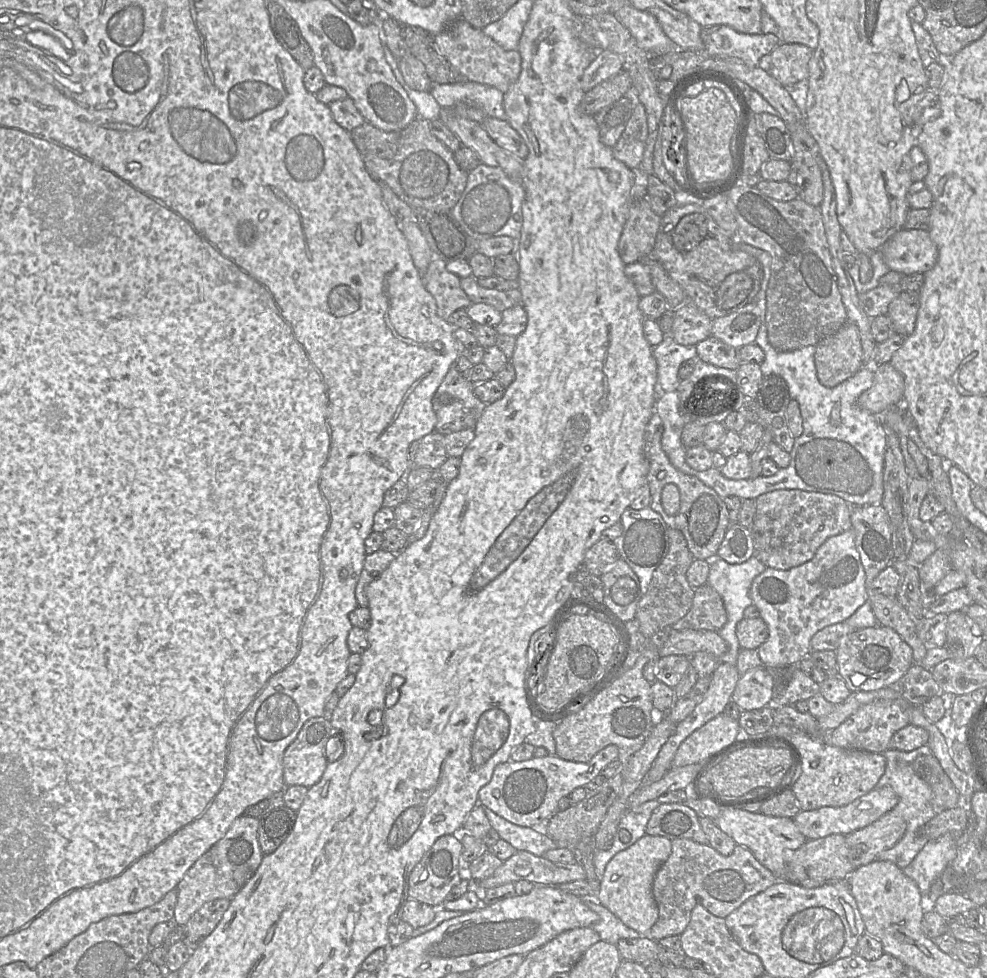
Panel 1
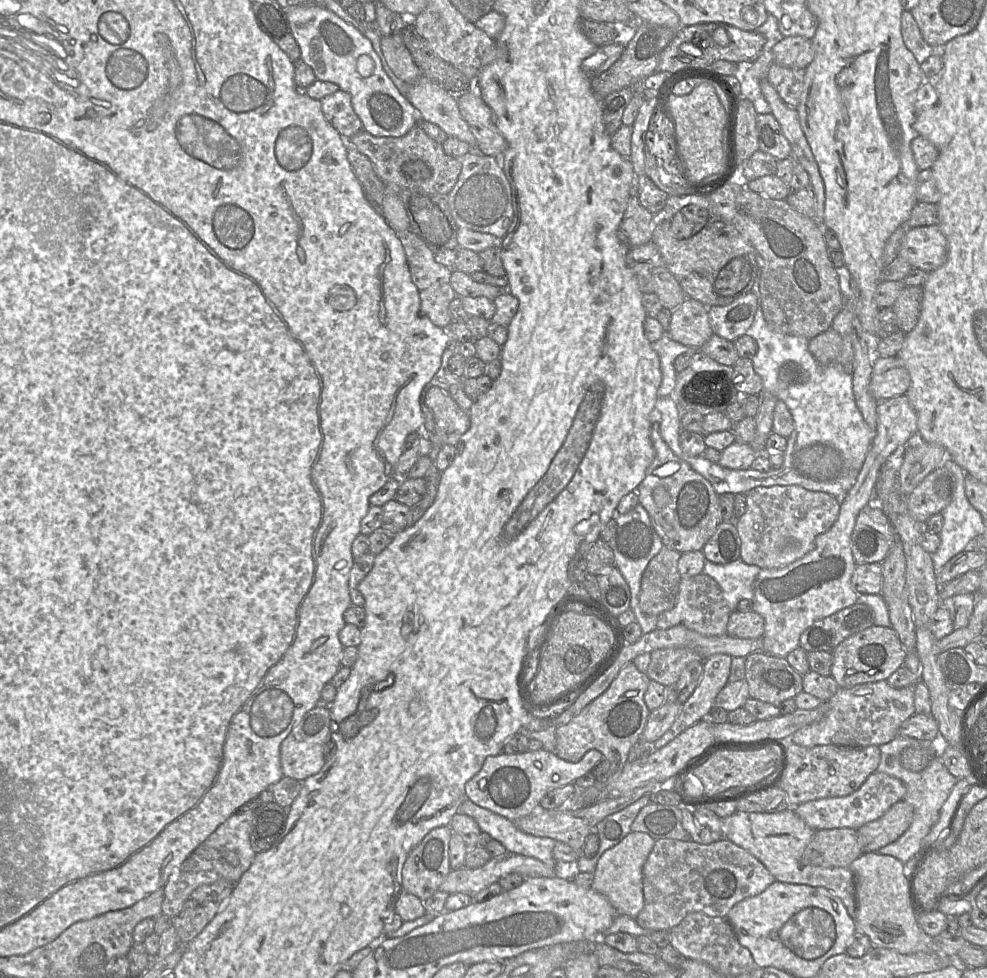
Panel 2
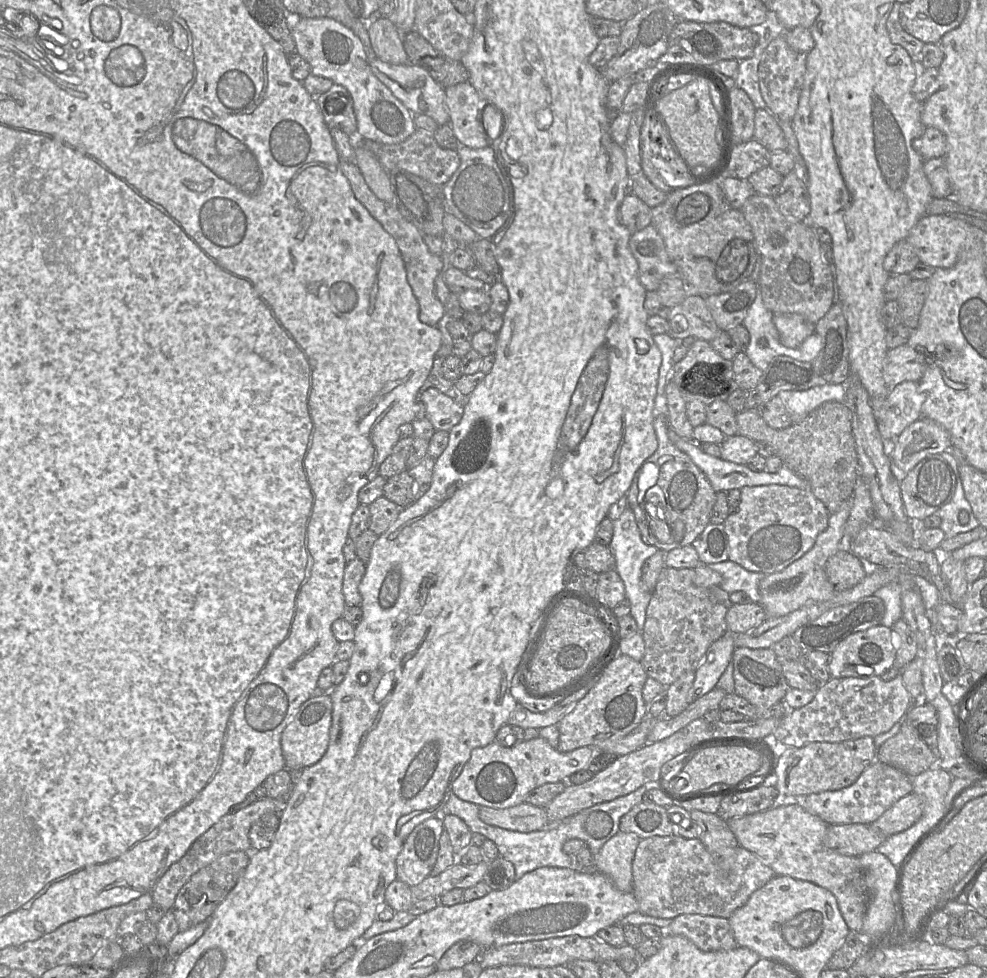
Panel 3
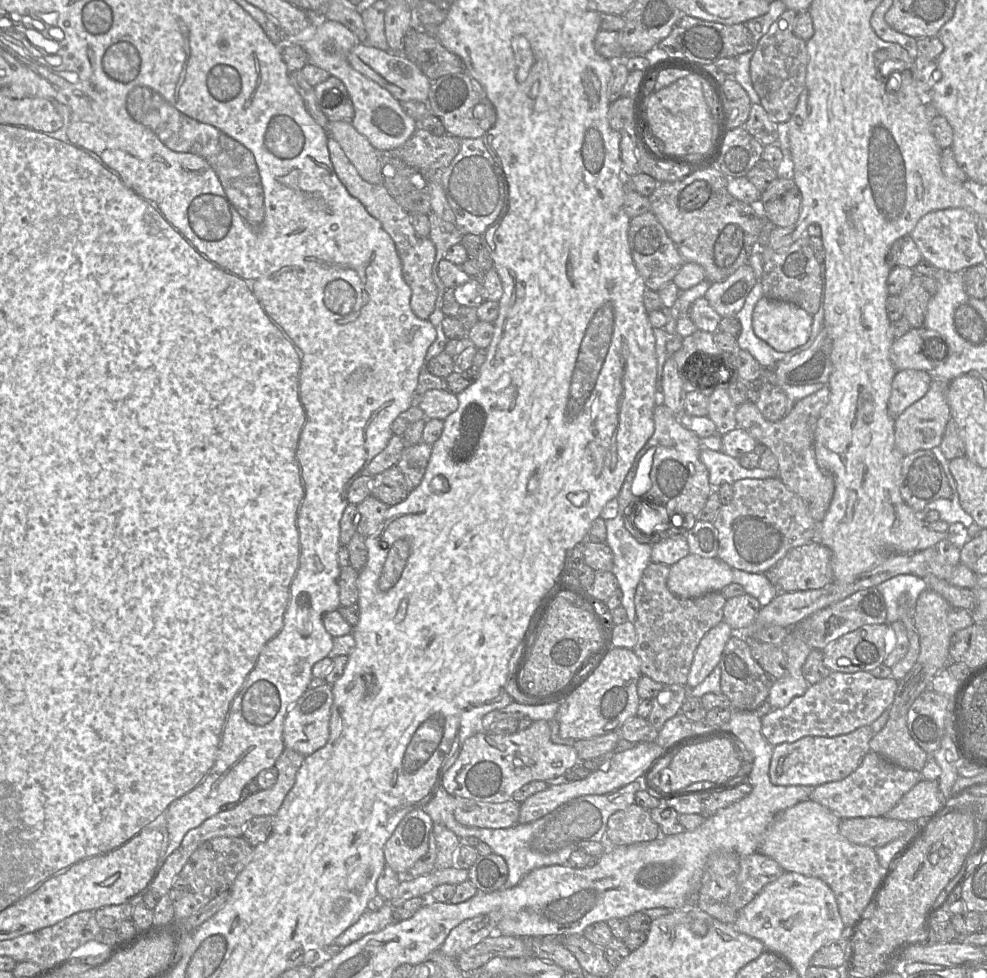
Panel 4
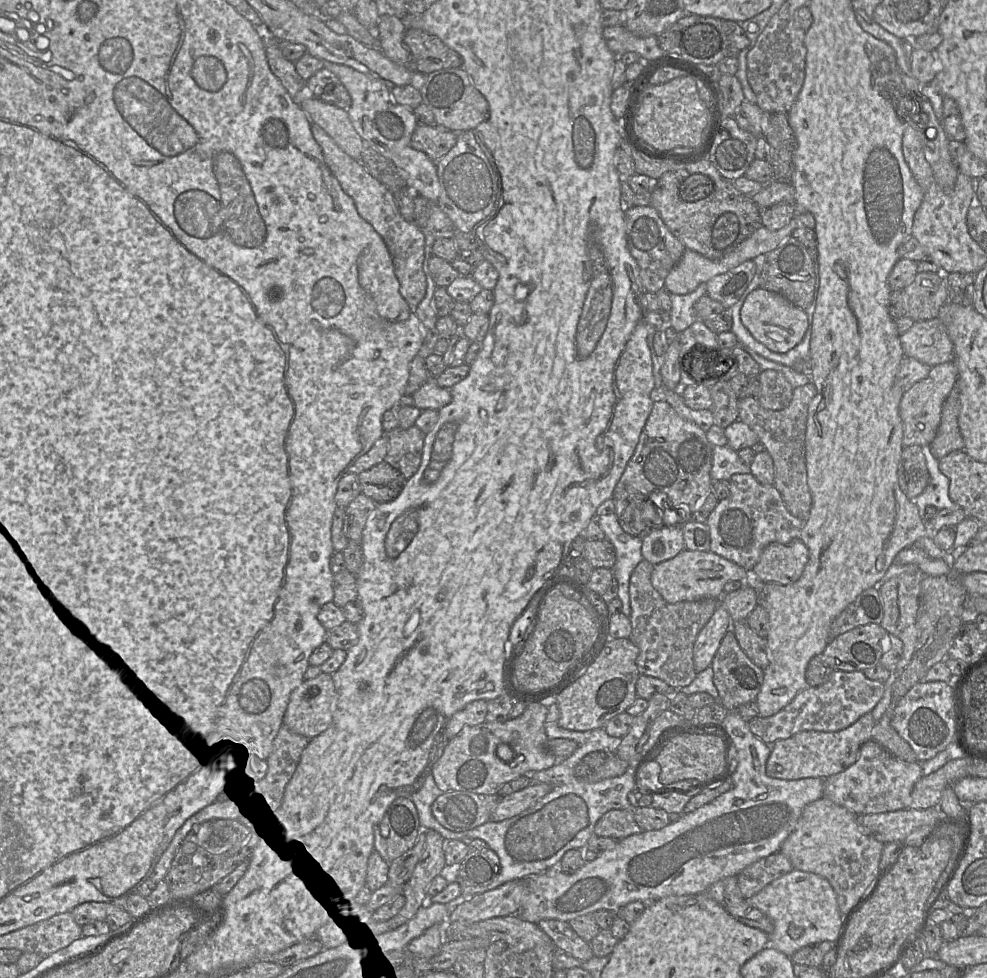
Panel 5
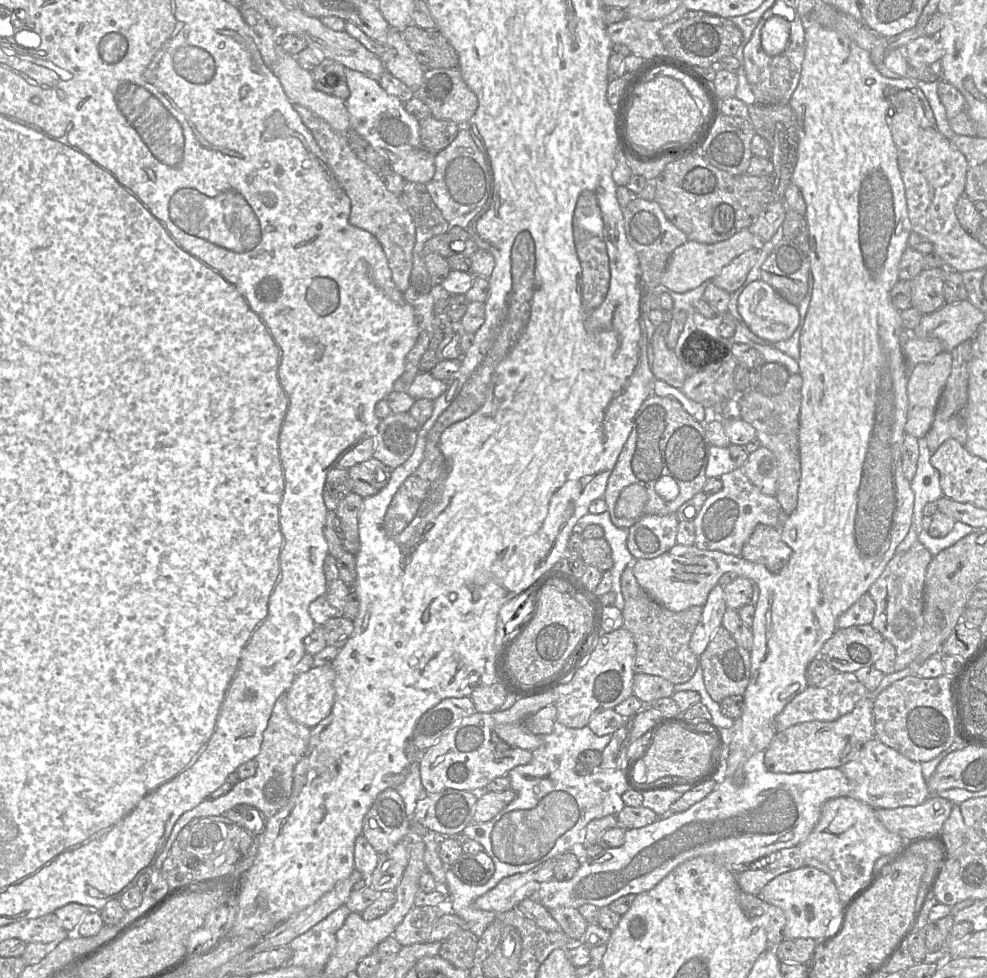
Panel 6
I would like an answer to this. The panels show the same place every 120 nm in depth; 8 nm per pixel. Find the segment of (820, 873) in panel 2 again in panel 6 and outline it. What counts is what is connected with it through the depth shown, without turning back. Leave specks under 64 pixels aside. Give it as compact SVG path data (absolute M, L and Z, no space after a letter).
M850 796L845 797L838 797L828 800L822 808L820 818L815 825L814 829L811 831L811 833L808 835L806 840L802 842L799 846L802 852L802 855L805 860L806 866L812 866L819 870L824 871L826 874L828 874L832 880L834 881L836 888L839 893L839 897L841 901L845 904L845 906L842 908L844 909L848 903L851 901L851 899L869 882L869 880L873 877L873 867L878 858L884 855L891 855L901 844L903 841L903 838L900 837L897 834L894 834L890 831L888 831L884 825L879 821L879 819L876 816L875 809L871 806L858 801Z

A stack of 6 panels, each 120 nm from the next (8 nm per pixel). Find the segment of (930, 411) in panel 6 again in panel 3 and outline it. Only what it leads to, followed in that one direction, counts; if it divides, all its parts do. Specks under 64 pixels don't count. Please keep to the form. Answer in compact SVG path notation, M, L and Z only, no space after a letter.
M921 417L890 444L893 474L901 482L920 461L946 452L951 446L950 435L944 427L929 418Z

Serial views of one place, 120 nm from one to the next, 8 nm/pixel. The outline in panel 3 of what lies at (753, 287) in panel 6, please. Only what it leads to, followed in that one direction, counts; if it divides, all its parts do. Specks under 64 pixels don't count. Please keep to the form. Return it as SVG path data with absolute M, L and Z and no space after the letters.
M799 314L773 315L773 323L779 332L779 340L788 348L799 347L815 332L815 325Z

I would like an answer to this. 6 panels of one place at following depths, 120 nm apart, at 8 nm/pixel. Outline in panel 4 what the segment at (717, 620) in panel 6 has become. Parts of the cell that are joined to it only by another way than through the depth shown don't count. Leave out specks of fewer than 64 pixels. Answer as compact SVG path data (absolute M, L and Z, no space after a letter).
M722 621L705 634L694 654L687 679L688 689L703 682L718 665L723 650L734 633L736 632L726 622Z

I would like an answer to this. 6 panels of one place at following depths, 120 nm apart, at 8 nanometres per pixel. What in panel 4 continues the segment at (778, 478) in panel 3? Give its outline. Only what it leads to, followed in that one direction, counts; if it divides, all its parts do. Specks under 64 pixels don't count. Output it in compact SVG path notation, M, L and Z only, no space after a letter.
M701 446L699 457L708 470L712 491L719 488L722 484L733 485L734 482L745 478L778 478L778 471L769 472L760 467L746 469L740 465L738 459L722 451L714 451Z

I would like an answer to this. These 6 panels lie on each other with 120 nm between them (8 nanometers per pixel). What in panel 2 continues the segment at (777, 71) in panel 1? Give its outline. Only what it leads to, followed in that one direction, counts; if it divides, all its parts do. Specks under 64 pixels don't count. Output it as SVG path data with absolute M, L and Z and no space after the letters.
M788 36L773 46L772 55L778 65L806 69L813 61L814 49L811 40L801 36Z

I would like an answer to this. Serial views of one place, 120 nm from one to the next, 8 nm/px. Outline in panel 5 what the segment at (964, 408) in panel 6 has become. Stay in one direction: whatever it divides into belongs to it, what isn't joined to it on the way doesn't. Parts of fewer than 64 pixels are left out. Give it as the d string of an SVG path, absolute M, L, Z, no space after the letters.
M956 382L943 404L937 434L929 445L931 453L938 460L953 451L964 450L964 439L958 424L960 408L960 394Z

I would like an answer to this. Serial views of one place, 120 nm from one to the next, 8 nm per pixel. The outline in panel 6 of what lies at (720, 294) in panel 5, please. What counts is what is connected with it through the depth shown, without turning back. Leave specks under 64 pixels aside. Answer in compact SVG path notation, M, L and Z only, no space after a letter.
M752 248L725 266L720 274L712 282L719 288L732 294L745 282L748 273L755 265L759 257L759 249Z

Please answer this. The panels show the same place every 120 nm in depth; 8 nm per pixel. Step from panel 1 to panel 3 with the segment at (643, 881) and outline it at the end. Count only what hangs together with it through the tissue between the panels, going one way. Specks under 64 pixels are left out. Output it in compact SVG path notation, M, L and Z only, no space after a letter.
M618 832L595 857L597 871L609 878L621 892L633 892L632 863L640 841L633 832Z

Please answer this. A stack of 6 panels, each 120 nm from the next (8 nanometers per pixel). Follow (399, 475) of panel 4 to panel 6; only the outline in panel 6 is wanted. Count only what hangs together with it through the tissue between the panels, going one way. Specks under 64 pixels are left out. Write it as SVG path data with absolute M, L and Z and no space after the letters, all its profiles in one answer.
M371 458L348 469L352 492L367 498L383 489L393 469L376 458Z

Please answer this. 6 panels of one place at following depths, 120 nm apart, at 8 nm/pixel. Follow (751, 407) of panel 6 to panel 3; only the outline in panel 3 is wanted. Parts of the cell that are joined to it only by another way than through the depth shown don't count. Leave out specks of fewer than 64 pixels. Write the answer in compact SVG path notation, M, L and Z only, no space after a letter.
M826 402L804 419L784 429L774 429L763 419L759 409L744 410L736 415L737 434L754 442L772 446L782 465L808 481L810 491L835 513L853 493L859 477L859 462L851 425L851 411L845 403Z

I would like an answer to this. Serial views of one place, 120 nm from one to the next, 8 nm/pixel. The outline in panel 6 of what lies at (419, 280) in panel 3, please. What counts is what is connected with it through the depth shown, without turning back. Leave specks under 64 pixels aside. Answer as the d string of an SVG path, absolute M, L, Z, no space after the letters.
M293 104L293 108L313 135L330 170L350 200L349 223L371 233L378 240L386 255L392 280L402 293L409 284L415 245L415 226L409 212L399 197L390 192L380 177L354 154L344 135L334 131L306 107Z

